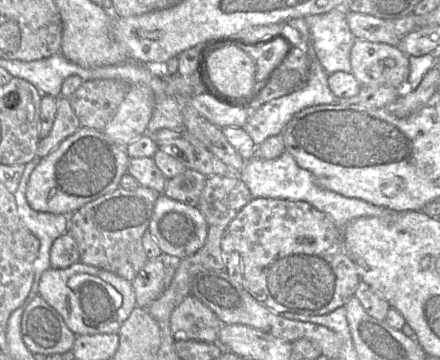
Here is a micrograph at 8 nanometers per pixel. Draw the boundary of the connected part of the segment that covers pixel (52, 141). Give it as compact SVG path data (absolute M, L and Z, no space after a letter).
M65 97L57 98L56 117L50 133L40 139L37 147L37 157L43 158L54 150L64 139L75 133L81 127L78 117Z

